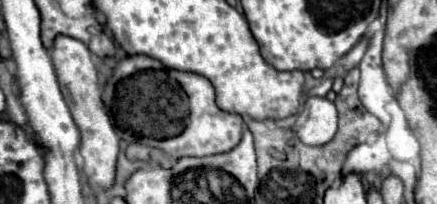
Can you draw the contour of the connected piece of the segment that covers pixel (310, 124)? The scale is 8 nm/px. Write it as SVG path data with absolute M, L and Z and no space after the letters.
M309 98L303 112L297 116L295 132L301 142L309 146L321 146L329 142L337 132L337 110L327 98Z

